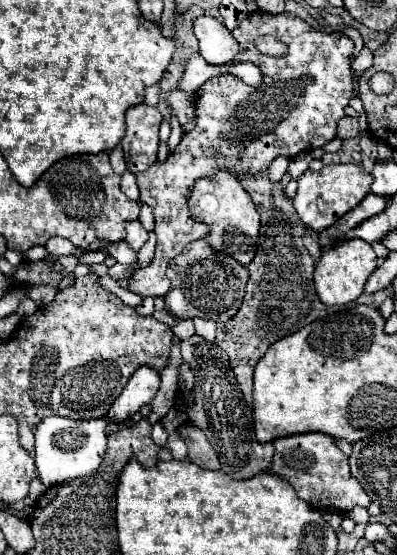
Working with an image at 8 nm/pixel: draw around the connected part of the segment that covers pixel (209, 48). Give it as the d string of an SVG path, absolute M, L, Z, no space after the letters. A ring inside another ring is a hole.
M212 16L196 18L194 34L200 42L202 58L208 64L216 64L216 60L230 60L238 54L238 42L232 38L226 26Z

